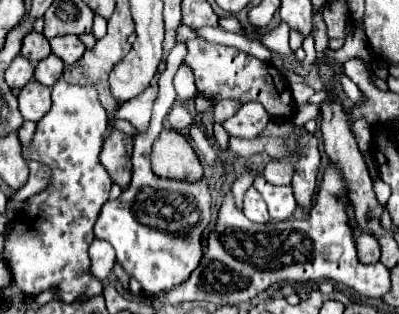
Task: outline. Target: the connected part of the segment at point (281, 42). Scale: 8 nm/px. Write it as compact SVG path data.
M280 22L280 26L264 32L262 36L256 36L256 38L250 38L250 40L256 40L260 42L262 46L266 46L268 50L272 52L278 52L278 54L292 54L290 46L288 46L288 26L284 22Z

